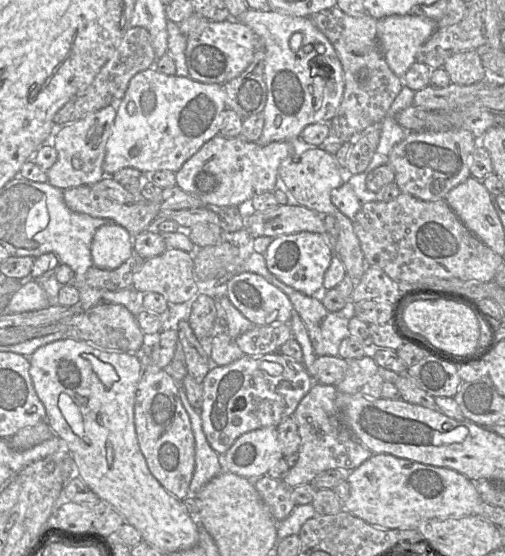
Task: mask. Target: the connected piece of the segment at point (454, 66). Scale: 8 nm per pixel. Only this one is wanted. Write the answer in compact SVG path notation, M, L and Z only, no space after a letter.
M477 50L452 55L442 68L448 73L451 82L458 85L472 85L487 80L489 76Z

